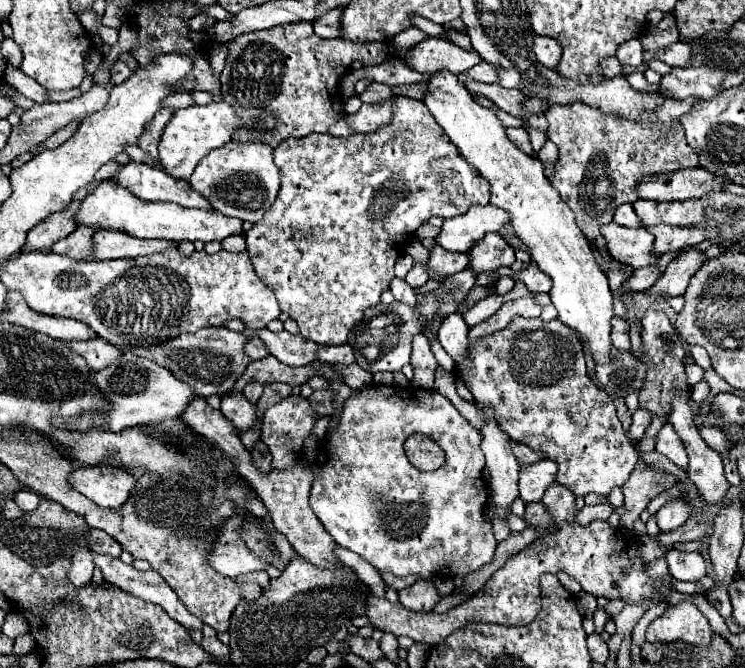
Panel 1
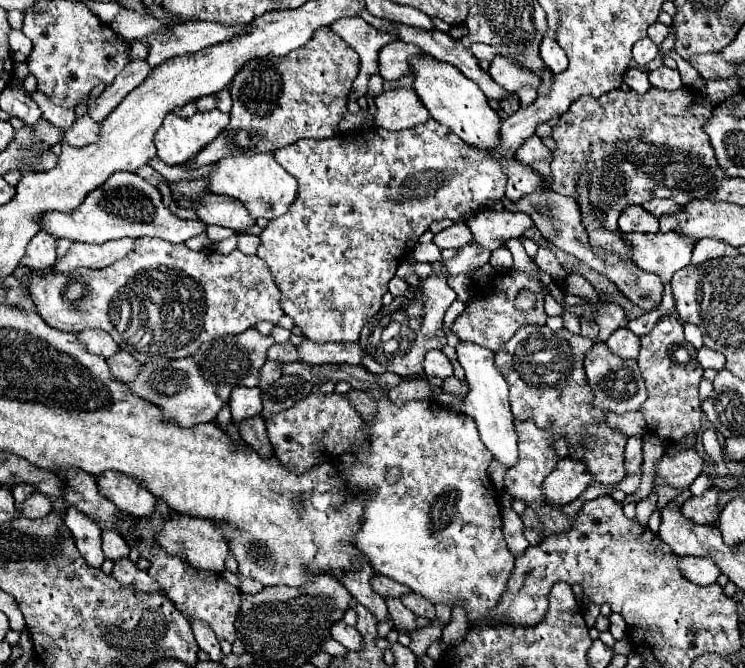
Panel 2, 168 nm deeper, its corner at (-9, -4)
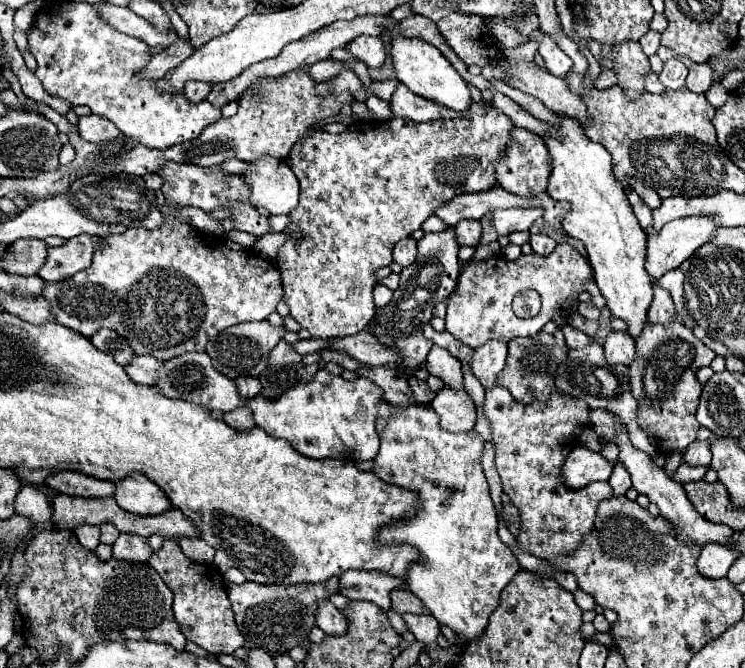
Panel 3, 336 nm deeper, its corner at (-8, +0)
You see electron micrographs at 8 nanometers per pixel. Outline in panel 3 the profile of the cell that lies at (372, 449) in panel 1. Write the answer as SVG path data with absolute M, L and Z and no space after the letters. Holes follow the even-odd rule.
M411 404L399 408L387 420L387 426L379 432L381 448L375 456L373 474L383 482L407 488L419 496L419 508L415 516L391 522L383 526L377 534L379 546L413 546L419 554L415 562L407 568L407 586L411 592L431 610L431 614L445 626L449 626L461 638L475 640L483 634L487 618L499 604L499 594L511 582L511 578L521 570L511 548L497 536L497 512L489 496L489 484L481 468L481 456L485 450L485 440L475 432L447 432L439 426L439 416L429 406Z

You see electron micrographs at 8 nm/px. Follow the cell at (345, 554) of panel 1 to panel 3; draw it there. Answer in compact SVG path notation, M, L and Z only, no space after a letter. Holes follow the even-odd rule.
M405 614L403 616L409 632L413 632L413 636L427 644L427 646L437 646L437 636L441 634L439 630L439 622L433 616L417 616L417 614Z

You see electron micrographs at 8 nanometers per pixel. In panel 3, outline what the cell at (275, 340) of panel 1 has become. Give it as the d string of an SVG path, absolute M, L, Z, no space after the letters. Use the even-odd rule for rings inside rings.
M367 330L353 334L353 336L331 340L327 348L343 350L345 354L353 356L355 360L359 360L361 364L367 364L367 366L383 366L383 364L399 364L401 362L397 350L381 346L377 342L377 338Z

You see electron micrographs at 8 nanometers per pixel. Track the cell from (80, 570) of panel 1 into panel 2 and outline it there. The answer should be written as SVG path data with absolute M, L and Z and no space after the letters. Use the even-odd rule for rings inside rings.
M70 506L66 510L64 522L68 526L68 530L72 532L76 546L80 550L80 554L84 556L84 560L90 566L98 566L104 562L104 554L102 554L102 530L98 528L98 524L94 524L94 520L90 520L86 514L82 514L80 510L76 510L74 506Z

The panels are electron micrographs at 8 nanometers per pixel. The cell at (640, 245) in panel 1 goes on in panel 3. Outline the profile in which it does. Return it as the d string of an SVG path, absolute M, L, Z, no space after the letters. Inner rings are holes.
M681 218L665 224L659 232L649 230L647 232L647 260L645 270L657 280L665 272L679 268L699 246L703 246L717 230L719 226L711 218Z

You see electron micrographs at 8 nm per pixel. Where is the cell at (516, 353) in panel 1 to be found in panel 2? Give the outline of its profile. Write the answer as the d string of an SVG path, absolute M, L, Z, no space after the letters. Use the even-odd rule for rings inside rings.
M524 326L496 352L496 366L510 386L514 418L534 420L554 438L568 438L570 456L582 460L596 482L616 484L626 476L624 446L628 438L606 426L606 410L590 406L590 386L586 386L582 358L592 344L590 338L574 336L566 328L552 332L548 326Z

